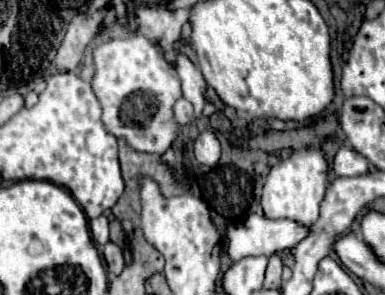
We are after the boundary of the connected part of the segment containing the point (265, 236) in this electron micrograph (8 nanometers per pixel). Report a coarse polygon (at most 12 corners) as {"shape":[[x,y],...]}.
{"shape":[[247,215],[227,223],[227,257],[293,249],[307,227]]}

